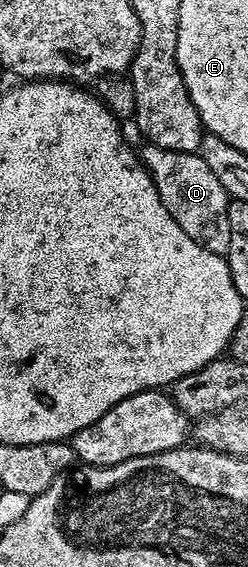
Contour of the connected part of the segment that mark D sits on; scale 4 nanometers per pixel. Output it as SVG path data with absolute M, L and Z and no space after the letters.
M150 144L144 147L144 150L141 150L143 166L155 181L161 204L165 204L173 220L181 224L185 236L189 236L189 240L197 240L197 244L201 244L201 248L209 252L226 255L229 248L229 195L221 180L213 176L209 164L205 164L205 160L197 152L173 152Z

